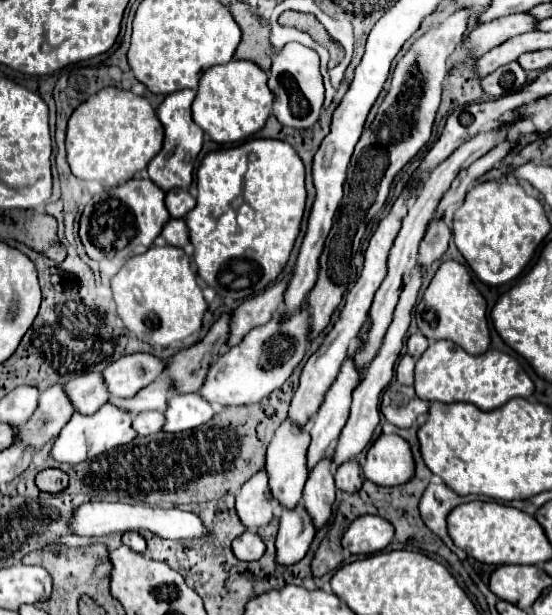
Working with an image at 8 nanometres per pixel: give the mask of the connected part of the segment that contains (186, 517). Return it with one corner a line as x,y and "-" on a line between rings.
89,501
81,503
73,509
73,517
69,521
71,533
79,537
103,537
119,531
141,531
147,529
163,539
201,539
207,537
209,531
199,519
199,515
181,511
181,509
161,509
147,505
129,505
129,503
105,503
105,501

